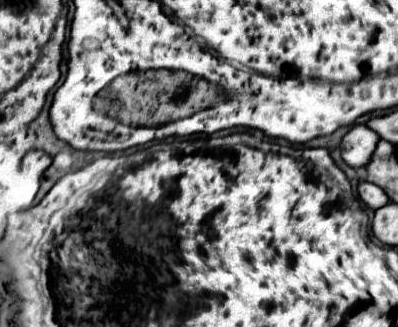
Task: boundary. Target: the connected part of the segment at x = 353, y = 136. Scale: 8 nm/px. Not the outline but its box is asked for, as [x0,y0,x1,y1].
[342,126,380,168]

